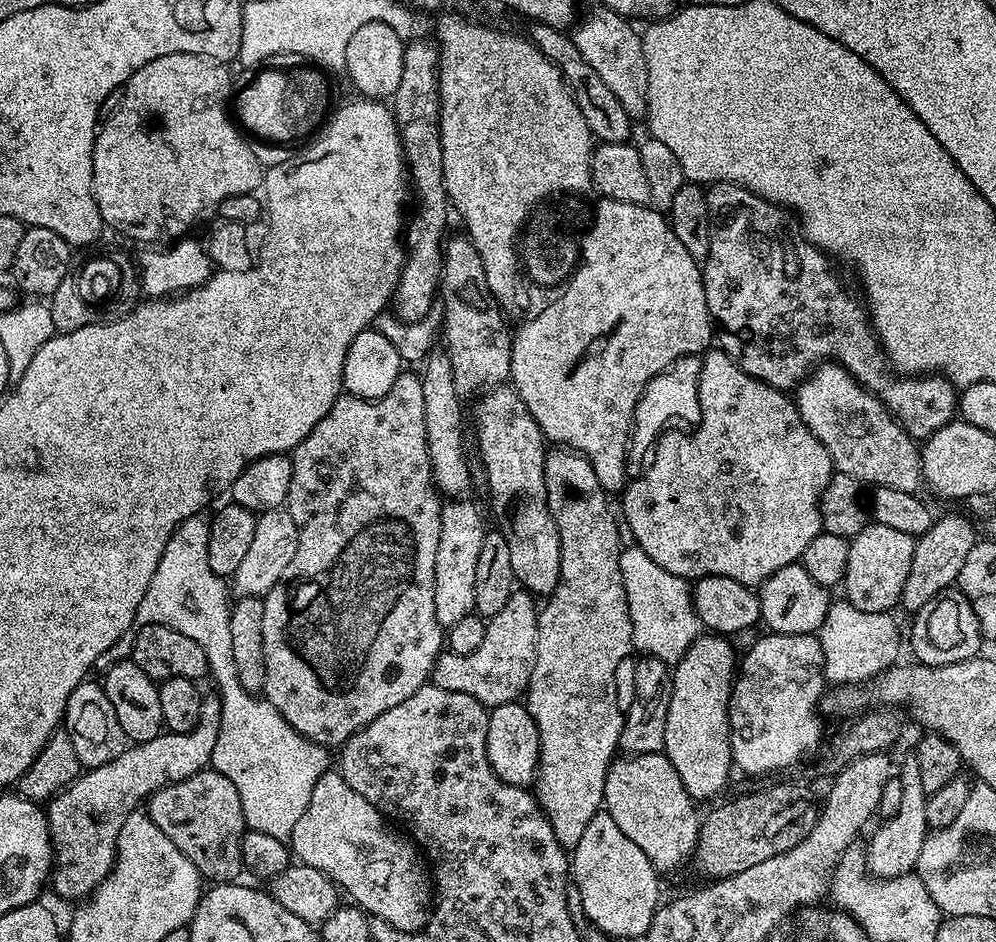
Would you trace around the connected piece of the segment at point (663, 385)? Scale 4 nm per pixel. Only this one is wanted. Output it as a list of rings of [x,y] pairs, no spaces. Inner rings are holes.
[[[699,355],[683,356],[660,372],[646,386],[638,406],[635,407],[635,418],[632,422],[632,433],[629,436],[626,472],[629,479],[636,479],[644,471],[649,454],[659,435],[667,429],[668,422],[676,419],[686,422],[688,426],[699,423],[701,402],[698,398],[702,358]]]

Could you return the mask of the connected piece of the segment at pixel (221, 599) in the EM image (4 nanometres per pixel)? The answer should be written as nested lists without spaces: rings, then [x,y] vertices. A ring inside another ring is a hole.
[[[204,514],[186,518],[186,522],[177,526],[170,542],[166,542],[166,550],[162,550],[162,558],[158,558],[158,570],[154,570],[150,586],[146,586],[146,598],[142,598],[142,606],[138,606],[136,624],[140,628],[151,624],[173,628],[178,630],[178,634],[186,634],[186,638],[194,638],[194,642],[198,642],[198,646],[206,650],[208,676],[216,683],[215,691],[222,702],[222,726],[218,730],[218,742],[214,742],[211,767],[234,782],[240,792],[244,823],[251,831],[270,834],[288,842],[292,839],[298,818],[306,814],[306,806],[310,802],[314,786],[318,786],[318,778],[330,771],[329,749],[325,745],[315,744],[310,738],[300,736],[298,730],[294,730],[290,722],[284,720],[282,714],[278,714],[269,700],[246,691],[242,682],[238,682],[238,669],[234,666],[234,642],[230,638],[230,588],[225,577],[210,570],[211,529],[209,517]]]

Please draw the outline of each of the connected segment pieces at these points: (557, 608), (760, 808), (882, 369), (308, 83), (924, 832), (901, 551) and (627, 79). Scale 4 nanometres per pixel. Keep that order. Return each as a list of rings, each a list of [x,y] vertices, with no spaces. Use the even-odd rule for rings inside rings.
[[[556,446],[551,449],[544,457],[544,473],[546,474],[546,498],[550,506],[550,514],[552,520],[558,526],[558,538],[560,539],[560,553],[562,554],[562,566],[560,567],[560,577],[558,578],[558,586],[552,591],[552,595],[543,601],[542,607],[538,612],[538,638],[536,639],[536,661],[534,662],[534,670],[530,674],[530,682],[528,683],[528,691],[526,693],[526,707],[528,713],[534,718],[534,722],[538,726],[538,734],[540,735],[540,764],[536,767],[536,778],[534,781],[534,795],[536,801],[540,804],[540,808],[546,814],[546,818],[550,822],[550,826],[554,830],[554,838],[558,838],[558,842],[566,850],[571,850],[578,846],[578,841],[582,839],[582,833],[586,831],[586,826],[590,823],[590,818],[594,818],[594,814],[598,814],[604,808],[604,779],[608,773],[608,767],[612,765],[613,760],[617,759],[618,749],[620,748],[620,735],[624,729],[624,712],[622,711],[622,700],[616,697],[616,675],[620,672],[620,663],[627,658],[628,655],[633,655],[634,649],[632,646],[632,623],[630,622],[630,610],[626,602],[626,590],[622,586],[622,570],[620,569],[620,554],[622,551],[622,543],[620,544],[620,528],[618,523],[618,516],[612,513],[612,508],[608,505],[610,500],[609,493],[604,491],[602,482],[598,482],[598,474],[594,474],[594,466],[590,466],[590,462],[580,452],[573,452],[570,448],[563,446]]]
[[[776,784],[773,788],[764,788],[761,792],[748,792],[737,800],[728,800],[725,804],[717,803],[709,816],[703,817],[700,825],[700,837],[696,843],[694,864],[704,878],[719,878],[742,874],[742,870],[750,870],[750,866],[758,866],[758,862],[766,862],[766,858],[774,858],[794,846],[798,846],[810,834],[816,825],[818,800],[812,797],[808,788],[800,784]]]
[[[713,183],[707,194],[710,250],[702,261],[706,306],[718,333],[719,347],[736,365],[763,384],[792,390],[813,368],[825,362],[841,364],[863,388],[874,393],[888,407],[913,440],[923,442],[942,430],[942,426],[952,423],[958,412],[956,385],[939,374],[925,378],[920,374],[897,374],[894,371],[880,347],[867,311],[852,301],[835,270],[828,268],[829,257],[809,242],[799,220],[790,219],[781,205],[771,204],[766,198],[737,184]]]
[[[301,65],[292,68],[261,69],[262,72],[239,92],[237,98],[235,95],[235,117],[249,135],[252,133],[272,144],[286,144],[321,125],[329,111],[329,77],[319,67]]]
[[[909,758],[901,772],[899,769],[898,778],[902,782],[902,802],[895,814],[883,821],[884,825],[873,834],[872,841],[866,847],[866,860],[871,871],[884,878],[909,875],[915,869],[922,854],[922,846],[930,835],[926,822],[929,793],[922,790],[922,774],[915,758]]]
[[[870,522],[858,535],[849,539],[848,545],[850,559],[846,561],[843,595],[858,606],[858,610],[892,612],[900,604],[900,595],[910,574],[916,540],[910,534],[902,534],[902,530]]]
[[[597,6],[575,21],[570,35],[574,46],[578,46],[582,58],[590,62],[594,74],[598,74],[598,78],[606,82],[614,98],[622,102],[622,110],[626,110],[626,114],[633,122],[640,122],[648,115],[646,86],[650,86],[650,74],[646,70],[646,54],[641,33],[635,32],[631,26],[633,27],[625,17],[619,16],[617,12]]]

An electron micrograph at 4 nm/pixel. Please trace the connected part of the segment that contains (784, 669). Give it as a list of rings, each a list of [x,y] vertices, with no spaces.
[[[780,632],[763,635],[753,642],[752,649],[745,656],[743,653],[734,677],[732,696],[728,699],[732,763],[748,776],[764,776],[767,772],[792,768],[807,756],[815,757],[826,740],[824,724],[820,721],[821,713],[818,711],[826,692],[824,650],[819,635],[783,636]]]

